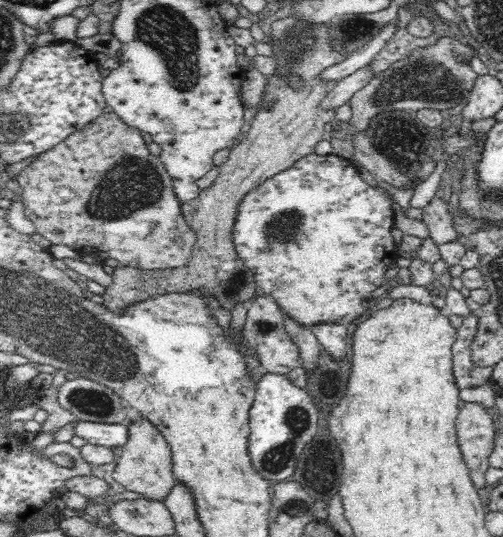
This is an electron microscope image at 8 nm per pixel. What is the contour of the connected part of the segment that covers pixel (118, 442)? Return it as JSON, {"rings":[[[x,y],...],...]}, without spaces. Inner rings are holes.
{"rings":[[[78,420],[74,426],[74,435],[83,437],[86,443],[120,449],[127,443],[127,426]]]}

